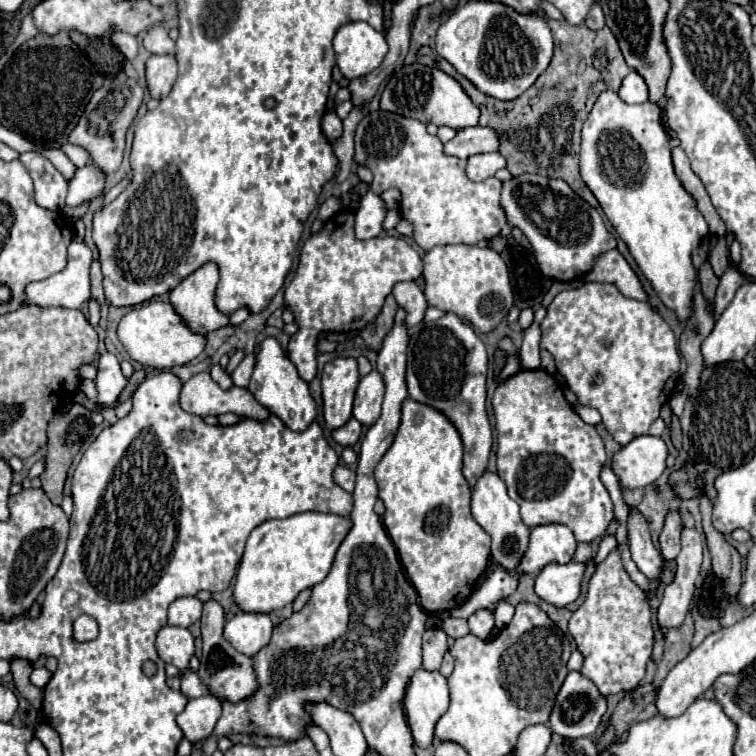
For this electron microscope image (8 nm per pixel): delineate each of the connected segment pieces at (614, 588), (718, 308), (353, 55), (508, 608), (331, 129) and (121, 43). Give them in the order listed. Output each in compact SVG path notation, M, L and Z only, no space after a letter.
M617 546L595 566L587 596L569 620L569 632L585 658L581 674L593 680L603 696L629 692L643 680L645 666L653 652L651 608L645 590L641 590L625 570Z
M729 264L725 274L721 276L721 284L717 288L717 296L715 296L715 318L721 316L721 312L727 308L727 304L733 300L737 288L745 282L745 276L733 266Z
M349 22L333 38L335 60L347 80L373 72L387 54L383 32L373 30L367 22Z
M501 600L499 606L495 608L495 626L497 626L497 628L505 628L505 626L511 622L513 612L515 612L515 608L513 608L509 602Z
M327 112L327 114L323 116L321 128L323 128L323 132L325 132L325 136L327 136L329 140L335 140L335 138L339 138L339 136L341 136L341 132L343 132L341 120L339 120L339 118L337 118L333 112Z
M117 32L117 34L111 36L111 40L113 40L115 46L125 54L127 60L137 58L137 54L139 54L139 44L137 44L137 38L135 38L135 36L129 36L129 34L123 34L123 32Z

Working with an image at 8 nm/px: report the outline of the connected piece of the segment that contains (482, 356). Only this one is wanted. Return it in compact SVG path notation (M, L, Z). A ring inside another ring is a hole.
M445 314L437 322L421 322L411 328L409 350L407 350L407 388L409 396L417 402L429 404L443 412L459 430L465 446L465 460L463 460L463 476L473 488L477 480L483 476L489 464L489 454L493 446L493 430L487 418L486 408L486 375L487 375L487 350L479 340L477 332L471 326L465 326L457 314Z

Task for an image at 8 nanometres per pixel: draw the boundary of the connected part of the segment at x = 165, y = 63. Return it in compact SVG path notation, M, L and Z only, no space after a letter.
M151 56L147 60L147 84L151 98L161 100L169 96L175 80L177 80L175 56Z

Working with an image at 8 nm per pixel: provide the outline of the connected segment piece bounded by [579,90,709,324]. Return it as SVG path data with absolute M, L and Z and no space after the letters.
M603 92L591 114L587 116L581 132L581 178L599 200L605 216L627 244L643 276L651 282L661 302L677 314L677 320L687 324L695 312L695 290L697 290L697 268L693 266L691 254L709 236L707 222L697 208L697 200L683 188L671 162L671 146L667 132L661 124L661 110L653 102L625 104L615 92Z

